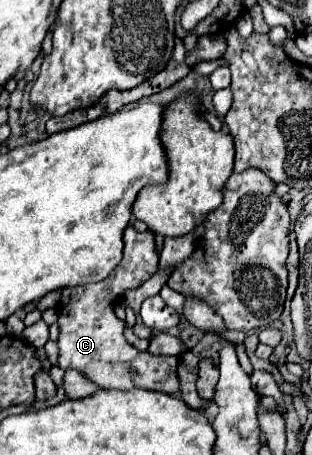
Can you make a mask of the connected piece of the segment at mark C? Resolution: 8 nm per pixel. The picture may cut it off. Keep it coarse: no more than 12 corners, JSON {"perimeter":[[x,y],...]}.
{"perimeter":[[152,232],[124,258],[64,288],[58,364],[106,390],[176,394],[178,358],[124,338],[114,304],[158,270]]}

